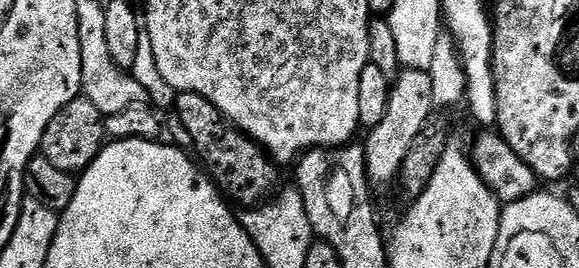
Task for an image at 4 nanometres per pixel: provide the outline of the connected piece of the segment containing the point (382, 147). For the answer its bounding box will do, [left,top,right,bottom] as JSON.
[364,69,436,184]

